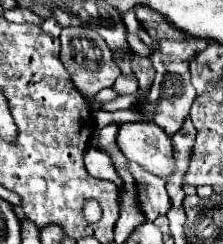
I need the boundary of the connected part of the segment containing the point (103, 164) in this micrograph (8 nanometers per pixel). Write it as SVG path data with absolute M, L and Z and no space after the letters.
M89 147L87 153L85 153L85 169L87 169L93 177L107 179L107 181L115 183L117 189L119 189L119 193L123 191L123 179L121 179L119 173L115 171L113 161L111 161L103 151Z

